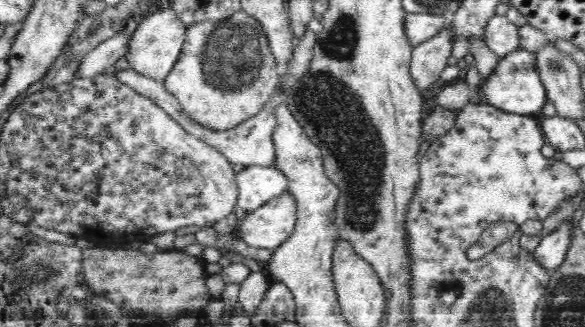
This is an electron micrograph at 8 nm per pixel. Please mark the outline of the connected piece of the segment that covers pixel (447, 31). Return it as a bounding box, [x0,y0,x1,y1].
[411,23,455,91]

